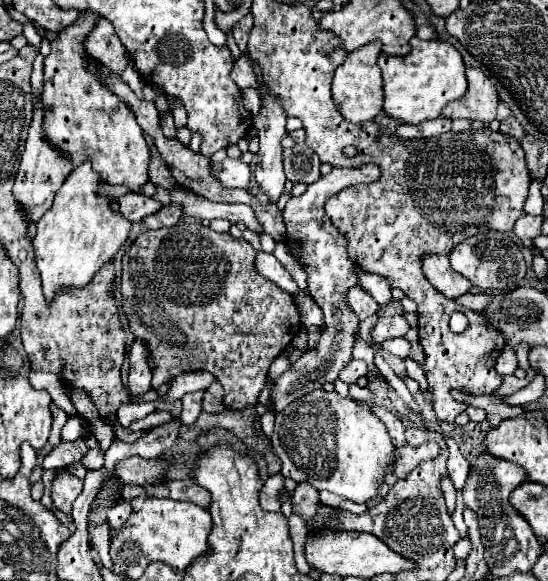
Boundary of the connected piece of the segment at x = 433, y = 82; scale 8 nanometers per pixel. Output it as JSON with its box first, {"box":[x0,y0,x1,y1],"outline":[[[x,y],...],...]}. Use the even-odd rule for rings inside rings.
{"box":[378,36,468,124],"outline":[[[414,36],[410,40],[410,48],[412,50],[406,56],[380,54],[378,58],[384,80],[382,110],[402,124],[420,124],[424,120],[438,118],[448,102],[458,100],[466,92],[468,80],[462,56],[452,44],[442,40],[418,40]]]}

